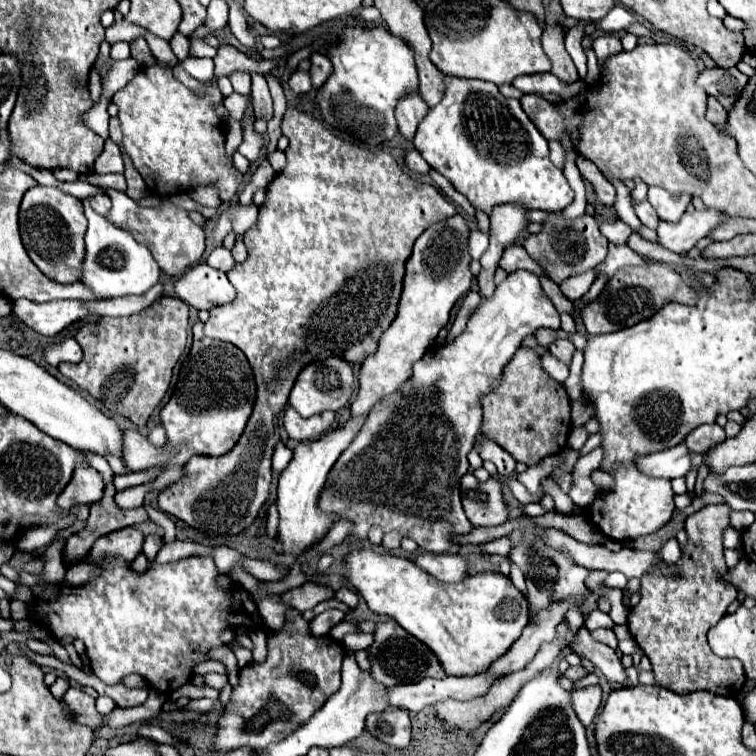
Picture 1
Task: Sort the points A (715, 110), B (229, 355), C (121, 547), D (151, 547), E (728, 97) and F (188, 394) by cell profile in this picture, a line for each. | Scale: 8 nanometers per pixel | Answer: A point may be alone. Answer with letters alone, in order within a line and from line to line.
A
B F
C
D
E

